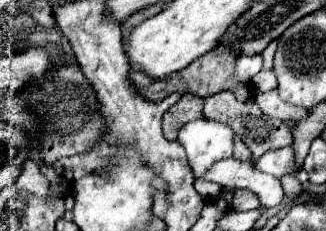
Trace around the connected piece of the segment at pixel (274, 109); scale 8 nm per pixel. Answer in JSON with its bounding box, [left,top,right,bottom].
[256,90,308,122]

